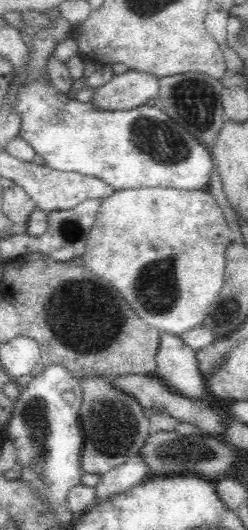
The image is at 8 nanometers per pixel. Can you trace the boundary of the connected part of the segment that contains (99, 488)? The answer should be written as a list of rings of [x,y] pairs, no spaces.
[[[139,455],[129,458],[101,476],[99,483],[94,487],[95,501],[96,503],[102,502],[117,492],[139,485],[147,477],[149,475],[145,460]]]

